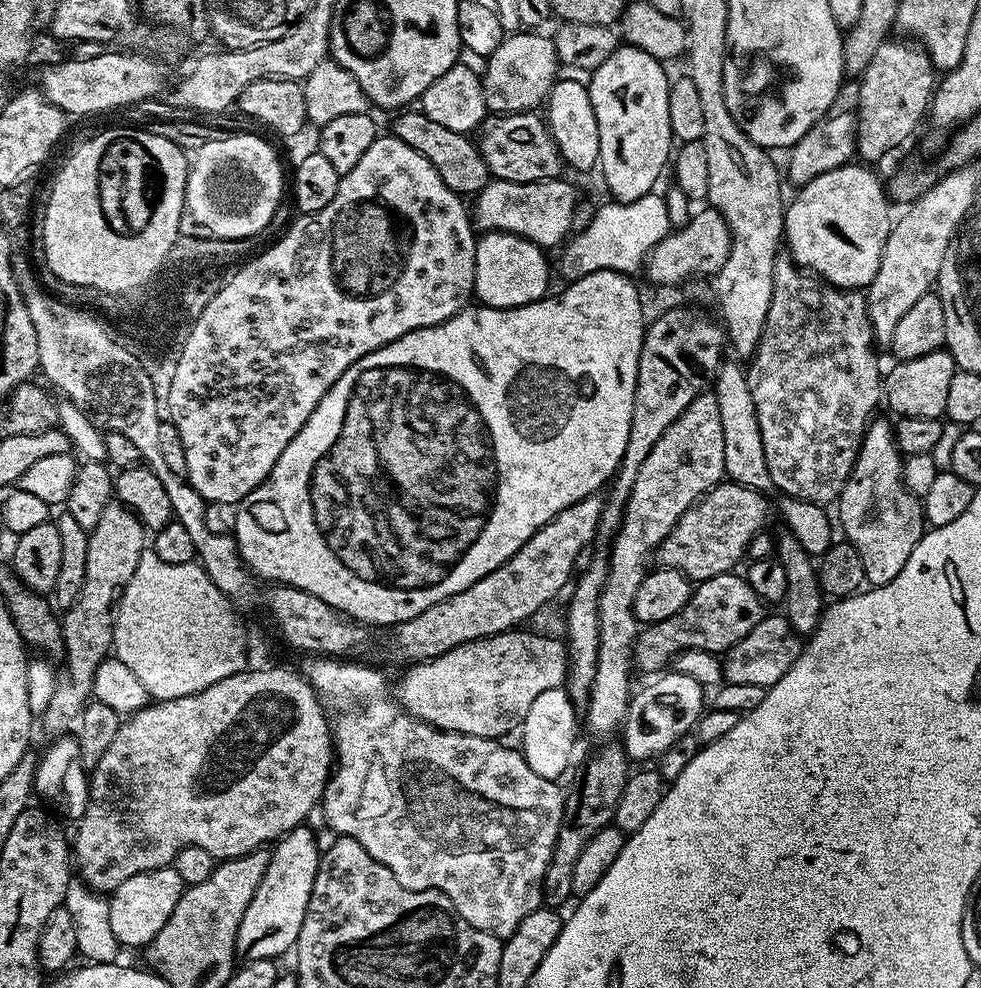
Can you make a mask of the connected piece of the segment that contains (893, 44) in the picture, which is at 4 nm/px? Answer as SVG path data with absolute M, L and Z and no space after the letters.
M889 38L884 41L882 46L878 46L877 52L874 54L874 58L870 58L870 66L866 66L866 70L859 77L858 83L860 83L860 97L856 100L856 108L854 107L854 115L856 117L856 153L855 155L859 157L861 161L872 162L868 160L880 160L884 155L887 154L891 148L896 148L899 144L904 144L912 136L912 131L919 126L920 123L925 123L926 117L930 112L930 105L932 102L932 94L936 91L938 87L938 72L937 69L933 68L932 60L928 56L928 53L924 51L923 47L919 43L913 42L908 38L899 38L900 40L895 40L895 38Z

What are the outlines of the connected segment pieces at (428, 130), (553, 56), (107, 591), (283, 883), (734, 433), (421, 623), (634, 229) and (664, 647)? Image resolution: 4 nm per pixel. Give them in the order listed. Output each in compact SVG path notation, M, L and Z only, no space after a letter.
M404 110L397 115L401 116L393 122L392 128L390 128L391 135L397 136L402 142L406 142L406 146L418 150L418 154L422 154L422 158L426 158L426 162L430 162L430 166L434 166L434 170L438 170L442 182L446 182L446 186L450 186L450 190L454 190L457 196L472 198L475 197L476 193L481 192L490 182L490 177L486 162L476 148L475 139L469 138L462 132L446 130L446 126L438 126L438 122L433 122L431 118L426 118L423 110L415 110L416 112L408 111L412 110Z
M517 30L505 35L503 42L487 57L488 65L482 75L482 94L486 98L489 113L531 112L539 109L547 101L550 90L557 82L561 66L556 49L556 41L551 35L543 36L540 30Z
M119 502L108 504L106 510L102 510L102 518L98 518L98 526L88 533L86 582L82 582L82 594L78 594L76 601L62 616L62 663L68 671L68 684L57 683L54 698L50 706L46 706L42 717L49 737L71 733L80 711L92 699L94 670L98 670L98 662L113 651L114 609L120 602L120 593L130 578L134 578L134 570L138 570L138 561L149 544L150 536L144 524L125 504Z
M308 826L294 828L275 841L270 866L256 887L250 906L246 906L242 926L238 926L236 955L241 961L280 958L287 948L289 951L295 945L298 930L302 930L302 918L306 918L310 890L314 890L321 851L315 831Z
M728 360L723 361L712 386L721 412L722 438L725 439L725 457L723 459L725 475L733 482L746 485L756 491L768 492L773 489L773 480L766 467L766 458L762 451L761 431L758 430L757 411L754 410L750 396L747 373Z
M593 494L574 502L566 510L562 510L546 526L542 526L527 542L521 546L514 555L502 566L498 566L490 574L486 574L478 582L474 582L466 590L422 610L414 618L406 622L395 625L391 629L392 637L388 640L388 652L396 660L408 660L404 662L419 662L421 660L432 660L436 656L446 654L446 650L454 650L466 642L481 640L487 636L493 636L499 632L511 632L519 629L523 622L531 621L532 615L538 610L549 607L553 603L552 599L560 591L569 587L578 565L581 563L580 555L584 552L584 547L591 540L597 539L596 531L598 522L604 509L604 496Z
M650 191L629 204L601 203L590 224L563 245L560 268L568 275L567 279L577 280L580 276L607 268L639 273L643 269L644 261L648 259L648 251L658 242L662 242L662 238L666 238L674 228L667 216L665 197L656 195L655 191Z
M730 571L699 581L686 606L682 606L674 618L647 625L636 638L635 667L639 671L641 668L644 672L652 672L648 674L656 674L667 669L679 653L702 650L726 654L734 645L742 642L742 638L746 638L746 634L750 634L750 630L754 630L754 626L764 620L766 605L758 598L758 594L754 594L747 579L743 575L736 575L735 571Z

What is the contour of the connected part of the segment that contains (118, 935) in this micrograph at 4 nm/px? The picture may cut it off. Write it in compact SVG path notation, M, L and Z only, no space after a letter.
M171 866L148 871L146 874L136 874L122 882L122 885L116 887L108 899L109 923L113 928L115 940L124 948L128 946L147 947L157 936L160 915L167 915L174 910L185 887L182 878Z

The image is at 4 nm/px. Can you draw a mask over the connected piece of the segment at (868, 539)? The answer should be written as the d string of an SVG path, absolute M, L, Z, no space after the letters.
M879 418L873 419L864 431L864 441L860 443L848 481L842 486L838 497L840 524L844 527L843 539L852 544L854 550L858 550L858 558L862 558L865 581L872 586L889 584L894 582L894 578L898 578L898 574L902 574L902 566L906 566L910 554L914 554L914 546L918 546L926 531L921 497L915 496L904 482L905 461L896 444L893 425Z

